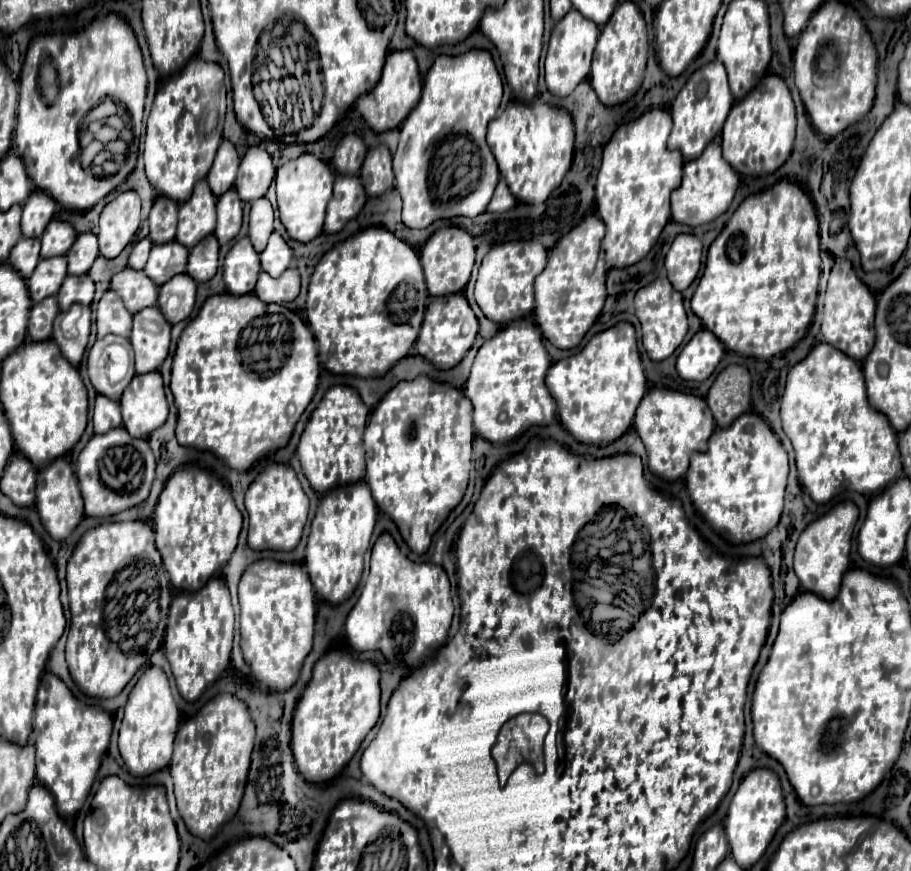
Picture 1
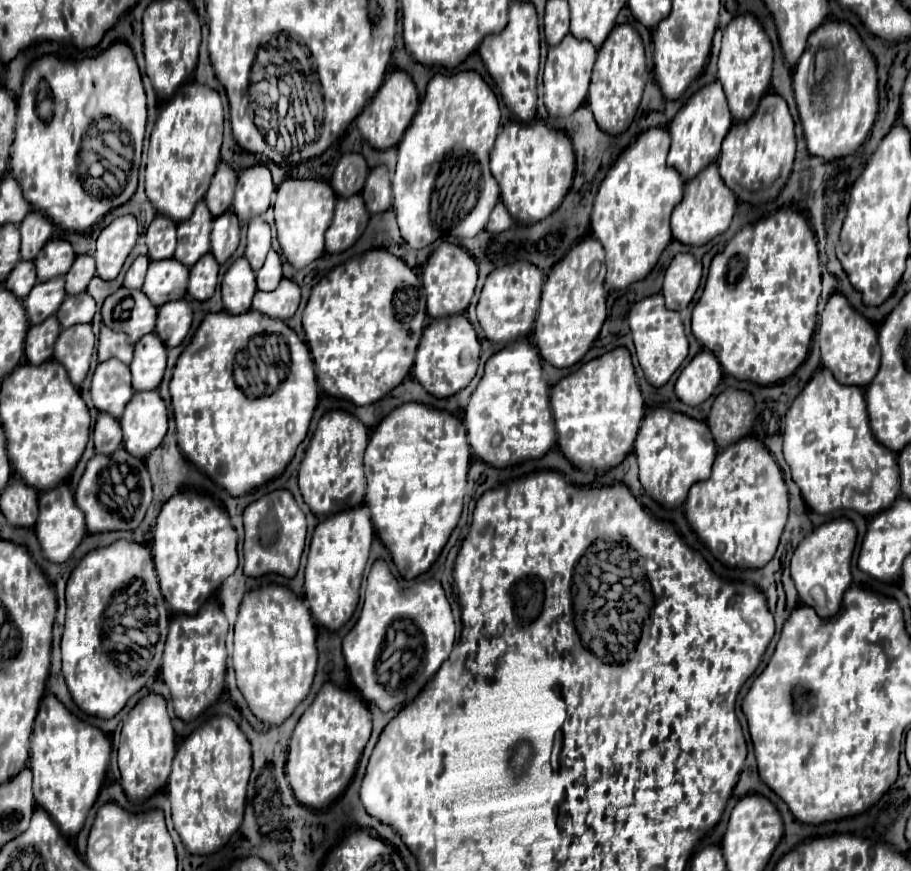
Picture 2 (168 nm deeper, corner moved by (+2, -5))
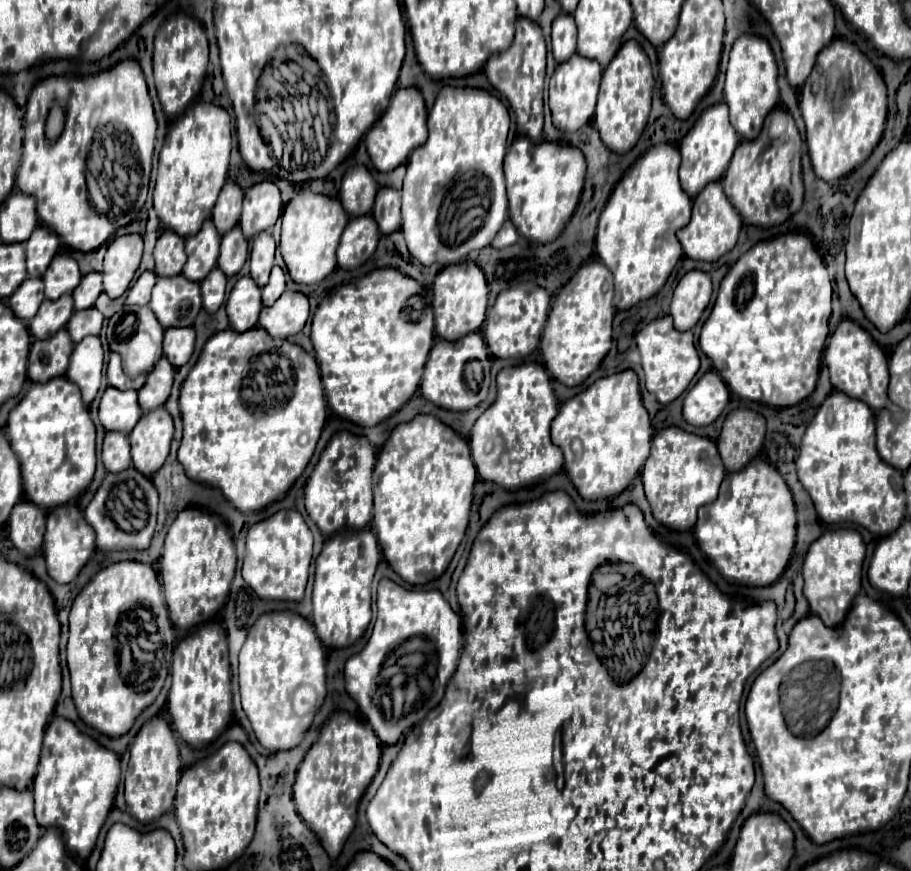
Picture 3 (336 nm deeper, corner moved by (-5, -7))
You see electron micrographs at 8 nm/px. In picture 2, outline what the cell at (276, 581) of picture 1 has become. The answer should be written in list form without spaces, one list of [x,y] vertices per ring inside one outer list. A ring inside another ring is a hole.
[[[267,583],[245,593],[235,621],[233,667],[251,711],[267,725],[283,723],[307,697],[318,663],[316,638],[309,607],[289,587]]]

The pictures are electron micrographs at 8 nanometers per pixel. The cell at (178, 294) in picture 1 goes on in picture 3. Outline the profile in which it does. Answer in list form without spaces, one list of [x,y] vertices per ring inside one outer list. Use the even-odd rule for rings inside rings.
[[[166,329],[164,331],[164,357],[172,367],[182,367],[190,361],[194,351],[194,329]]]

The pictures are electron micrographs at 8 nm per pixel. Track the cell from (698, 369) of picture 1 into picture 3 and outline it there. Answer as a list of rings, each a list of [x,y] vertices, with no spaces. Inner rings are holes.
[[[708,371],[684,399],[684,419],[694,427],[714,423],[728,405],[730,391],[716,371]]]

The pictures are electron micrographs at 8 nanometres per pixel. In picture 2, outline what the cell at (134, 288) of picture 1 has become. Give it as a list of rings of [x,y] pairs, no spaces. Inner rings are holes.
[[[119,287],[103,303],[103,323],[113,331],[125,331],[131,343],[151,333],[155,329],[155,319],[157,307],[139,289]],[[127,297],[131,297],[133,303],[127,303]]]

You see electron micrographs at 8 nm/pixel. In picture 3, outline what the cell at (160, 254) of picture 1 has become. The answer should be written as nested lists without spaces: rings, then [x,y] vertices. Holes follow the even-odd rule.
[[[184,275],[158,277],[150,309],[164,329],[168,327],[192,327],[198,311],[202,309],[200,285],[188,281]]]

